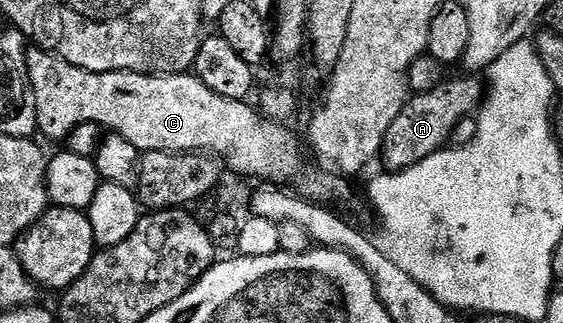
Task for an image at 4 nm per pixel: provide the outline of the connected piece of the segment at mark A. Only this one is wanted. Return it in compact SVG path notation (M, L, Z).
M464 76L468 78L452 78L442 80L438 85L413 93L408 103L398 112L394 124L390 124L390 132L386 132L382 162L389 171L405 170L422 160L426 156L437 154L439 150L449 145L454 128L462 120L473 117L479 111L485 97L486 86L479 77Z

